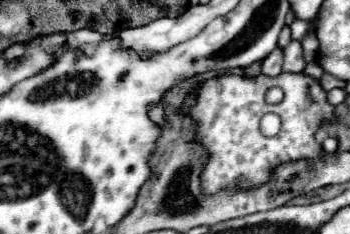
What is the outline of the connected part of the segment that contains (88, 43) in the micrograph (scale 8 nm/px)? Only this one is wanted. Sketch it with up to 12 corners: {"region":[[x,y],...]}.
{"region":[[93,30],[69,34],[67,46],[91,54],[105,34]]}

